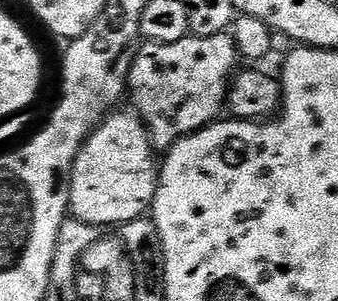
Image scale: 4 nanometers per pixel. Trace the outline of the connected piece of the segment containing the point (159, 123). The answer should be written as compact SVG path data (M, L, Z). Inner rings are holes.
M220 32L214 36L190 34L179 42L170 44L146 43L138 51L133 69L129 71L127 96L128 99L133 99L132 111L141 117L141 123L149 131L149 139L152 140L154 149L174 148L184 136L214 123L226 111L227 93L238 68L237 47L229 32Z

